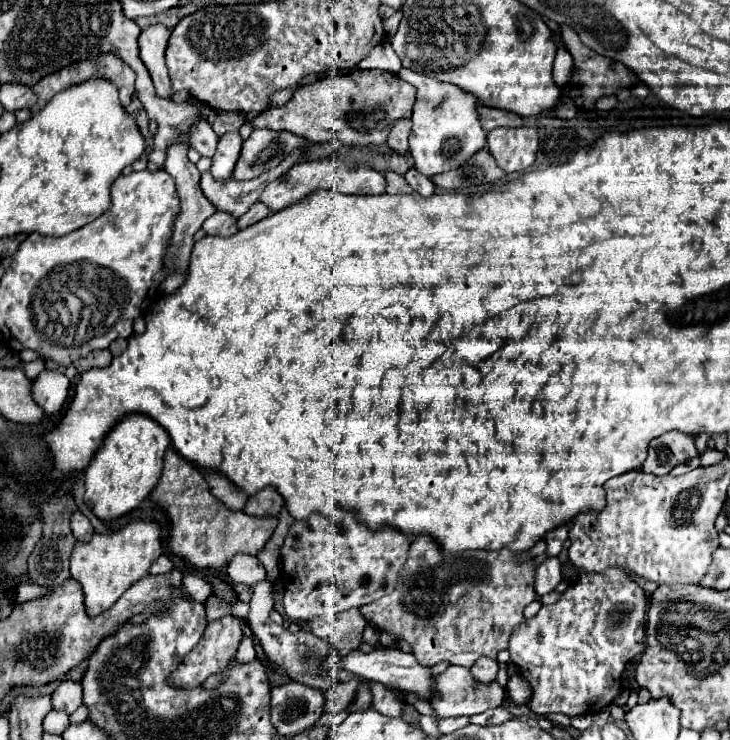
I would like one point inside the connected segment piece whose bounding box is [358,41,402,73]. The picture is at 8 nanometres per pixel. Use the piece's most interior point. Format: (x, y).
(382, 57)

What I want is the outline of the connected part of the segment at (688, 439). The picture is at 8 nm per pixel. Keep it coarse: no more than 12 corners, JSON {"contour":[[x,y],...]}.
{"contour":[[668,431],[650,441],[642,471],[666,475],[698,451],[692,435]]}

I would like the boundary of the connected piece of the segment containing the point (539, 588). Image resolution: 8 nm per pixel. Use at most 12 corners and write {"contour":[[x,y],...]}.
{"contour":[[548,557],[536,569],[536,593],[542,597],[562,581],[560,559]]}

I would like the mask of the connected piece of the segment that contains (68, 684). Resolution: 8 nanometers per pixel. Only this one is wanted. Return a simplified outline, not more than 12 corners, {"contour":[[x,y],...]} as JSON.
{"contour":[[62,681],[52,693],[52,707],[74,713],[82,705],[78,681]]}

